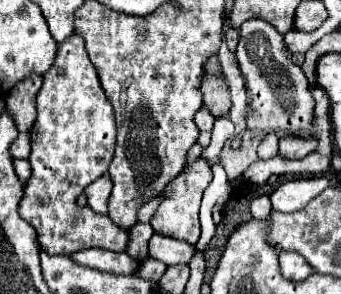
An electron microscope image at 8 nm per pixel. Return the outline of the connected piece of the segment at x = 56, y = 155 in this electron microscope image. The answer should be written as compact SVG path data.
M76 33L70 37L70 41L58 45L56 61L50 67L50 71L44 75L42 89L36 97L36 109L38 109L38 117L30 131L32 153L28 157L32 165L32 175L24 187L24 197L20 201L20 215L36 229L40 247L50 255L70 255L74 251L88 249L88 247L124 251L128 241L126 229L114 225L110 217L100 217L88 207L84 209L76 207L76 197L82 193L82 189L108 171L108 165L114 157L114 145L116 145L116 125L114 125L112 105L100 87L96 67L88 61L84 41Z

